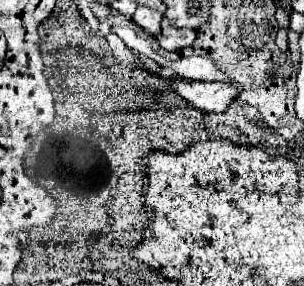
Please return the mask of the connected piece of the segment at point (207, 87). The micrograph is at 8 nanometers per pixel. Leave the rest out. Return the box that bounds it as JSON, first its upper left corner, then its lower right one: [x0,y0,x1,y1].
[170,80,242,112]

